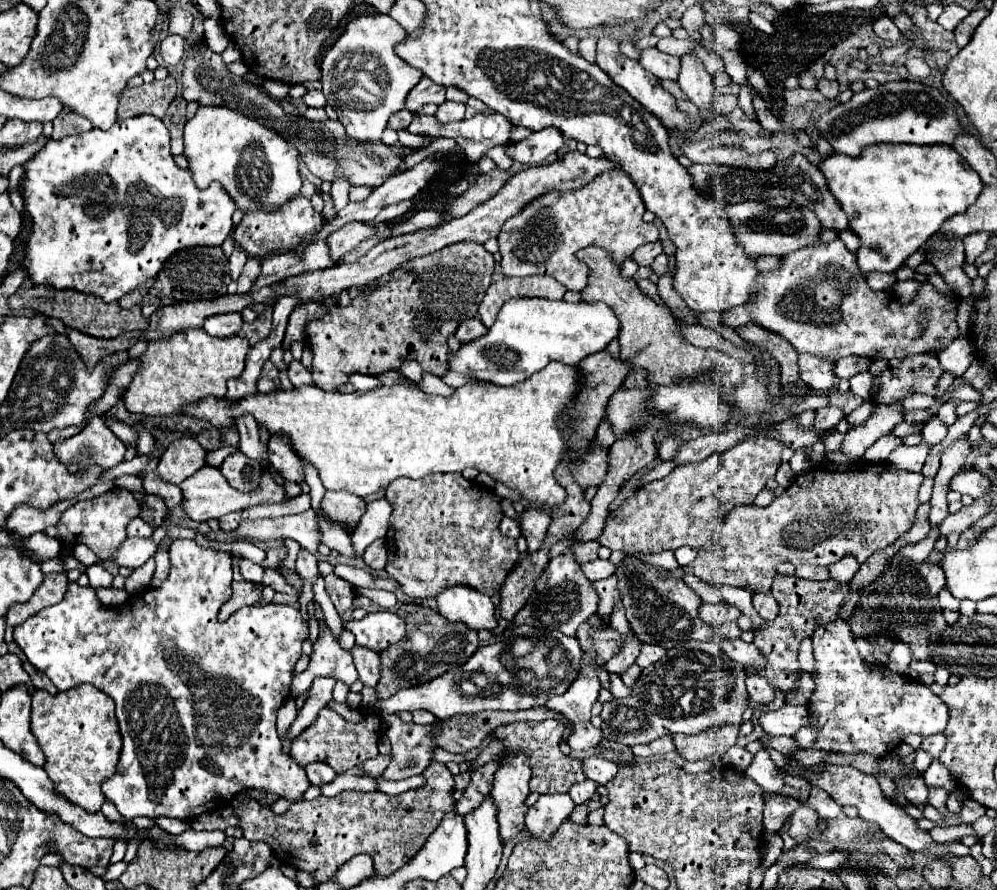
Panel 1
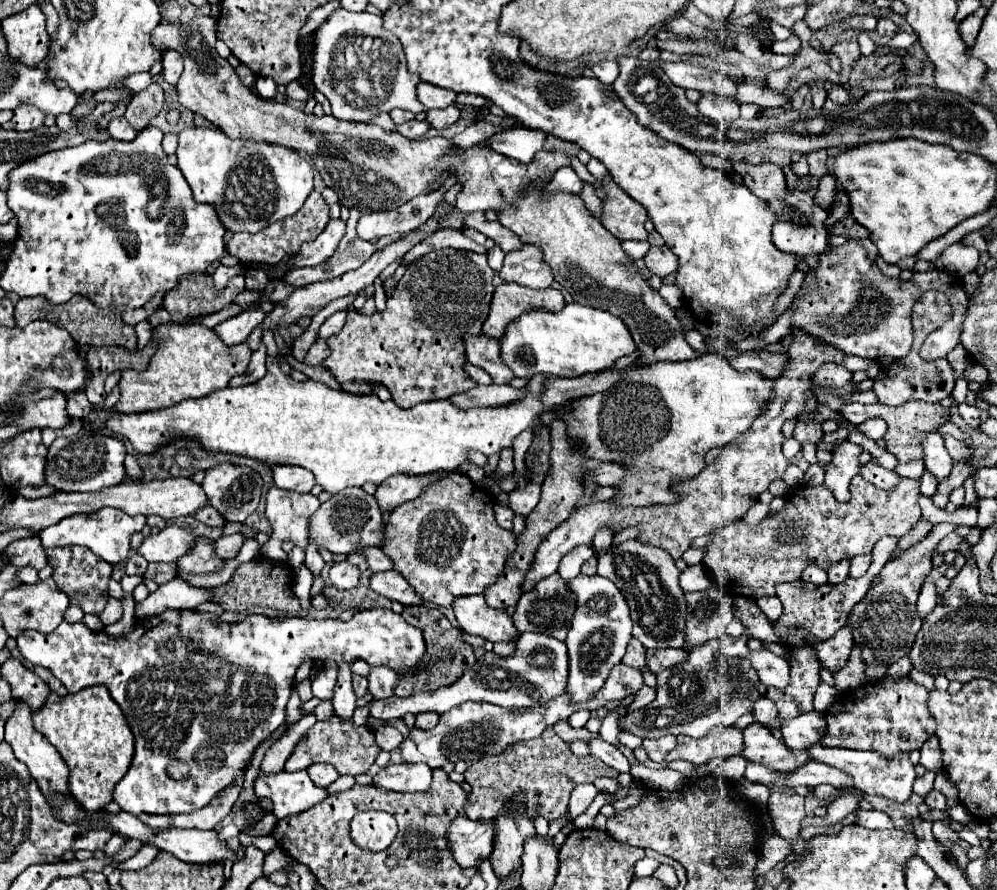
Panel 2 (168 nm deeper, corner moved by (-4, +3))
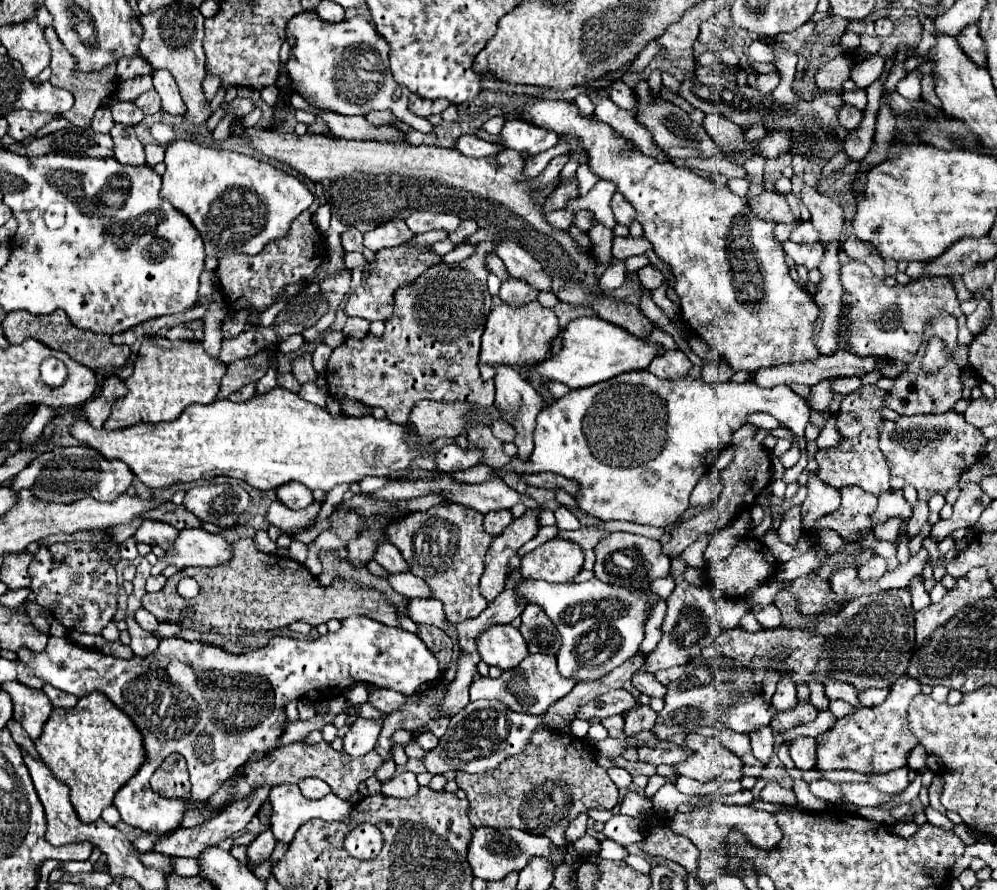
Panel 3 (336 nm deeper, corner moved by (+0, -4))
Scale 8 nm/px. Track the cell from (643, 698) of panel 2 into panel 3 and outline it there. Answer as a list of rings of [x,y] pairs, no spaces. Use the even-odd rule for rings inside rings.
[[[638,706],[636,710],[630,710],[626,714],[624,732],[626,732],[626,736],[632,736],[640,730],[652,730],[654,720],[656,720],[656,712],[650,706]]]

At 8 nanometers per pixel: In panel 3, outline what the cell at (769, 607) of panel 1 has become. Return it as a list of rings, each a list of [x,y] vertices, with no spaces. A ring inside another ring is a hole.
[[[756,604],[752,608],[756,620],[762,624],[762,628],[778,628],[782,622],[780,618],[780,610],[774,606],[774,604],[768,604],[768,606],[762,606],[762,604]]]

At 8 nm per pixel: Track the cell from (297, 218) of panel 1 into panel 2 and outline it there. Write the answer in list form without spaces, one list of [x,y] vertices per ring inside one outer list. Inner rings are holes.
[[[312,191],[310,197],[306,199],[306,203],[302,205],[302,209],[294,217],[286,217],[286,219],[262,229],[256,235],[234,233],[234,237],[226,243],[226,249],[228,249],[230,255],[238,257],[240,265],[244,265],[244,267],[250,267],[250,263],[278,265],[284,257],[292,257],[294,253],[298,253],[302,243],[312,241],[314,237],[318,237],[318,233],[322,233],[322,229],[326,227],[328,221],[330,221],[328,205],[324,203],[324,199],[322,199],[322,195],[318,191]]]

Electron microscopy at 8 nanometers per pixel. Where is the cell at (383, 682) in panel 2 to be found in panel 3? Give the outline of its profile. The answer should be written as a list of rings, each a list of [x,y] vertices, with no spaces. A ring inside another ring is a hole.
[[[376,688],[376,690],[370,690],[368,694],[368,704],[386,714],[392,710],[398,710],[398,704],[402,704],[402,700],[406,700],[406,696],[390,688]]]

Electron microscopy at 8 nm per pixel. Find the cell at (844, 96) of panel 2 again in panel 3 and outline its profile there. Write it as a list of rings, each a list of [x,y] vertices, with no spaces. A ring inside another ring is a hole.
[[[844,104],[840,110],[838,110],[838,120],[844,128],[848,130],[856,130],[862,122],[862,110],[850,106],[850,104]]]

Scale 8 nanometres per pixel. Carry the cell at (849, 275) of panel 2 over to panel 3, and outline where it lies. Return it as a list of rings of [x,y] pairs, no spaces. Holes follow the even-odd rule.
[[[850,260],[840,268],[840,280],[846,294],[852,296],[852,304],[846,308],[846,344],[848,350],[856,356],[868,358],[888,358],[910,362],[922,340],[924,324],[936,312],[948,312],[958,320],[958,344],[970,344],[974,334],[966,328],[966,316],[960,310],[960,302],[956,298],[954,286],[950,278],[944,276],[924,276],[920,280],[912,280],[908,286],[886,286],[872,270],[858,260]]]

